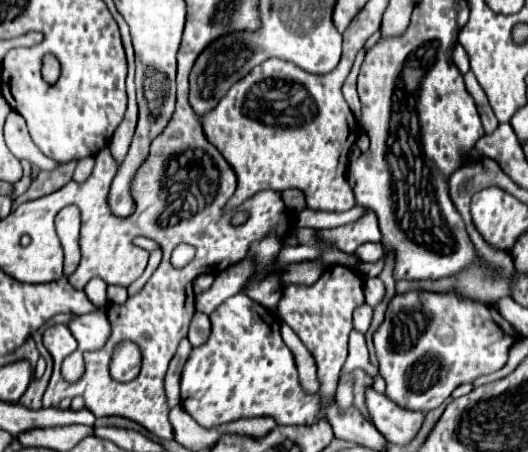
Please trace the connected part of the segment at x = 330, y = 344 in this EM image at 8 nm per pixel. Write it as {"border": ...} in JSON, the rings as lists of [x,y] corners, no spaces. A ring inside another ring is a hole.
{"border":[[[329,266],[321,280],[317,280],[313,286],[285,286],[283,298],[279,302],[279,316],[283,322],[287,322],[293,332],[301,338],[301,342],[307,346],[307,350],[313,354],[317,368],[319,368],[319,380],[321,388],[319,394],[329,402],[335,396],[337,376],[341,372],[341,366],[347,360],[347,340],[349,332],[353,328],[353,310],[365,302],[363,298],[363,280],[347,266]]]}

